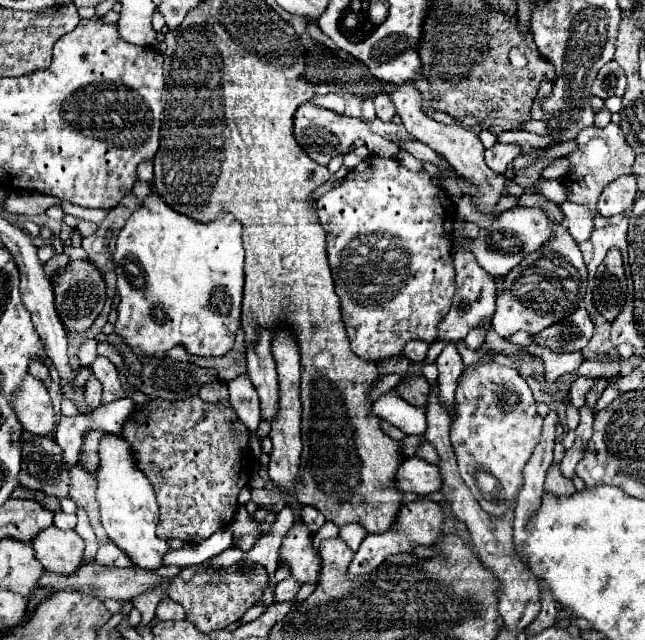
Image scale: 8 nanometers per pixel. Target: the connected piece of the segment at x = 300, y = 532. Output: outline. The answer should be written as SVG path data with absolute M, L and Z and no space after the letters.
M294 523L294 527L286 533L280 547L280 561L290 565L290 577L302 585L320 577L322 561L312 547L312 535L304 523Z

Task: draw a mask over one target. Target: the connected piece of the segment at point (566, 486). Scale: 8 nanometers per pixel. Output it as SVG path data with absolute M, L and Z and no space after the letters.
M550 467L548 469L544 489L550 491L552 495L556 495L556 497L568 497L568 495L574 495L576 493L572 481L566 481L566 477L562 477L560 467Z

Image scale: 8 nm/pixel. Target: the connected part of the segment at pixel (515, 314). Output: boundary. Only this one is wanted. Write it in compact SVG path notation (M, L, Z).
M558 225L558 233L546 245L542 245L538 253L530 253L530 257L526 257L504 277L504 291L496 301L492 329L500 337L508 339L516 331L536 335L542 329L566 319L572 313L572 307L576 311L584 301L586 277L588 271L574 237L566 227Z

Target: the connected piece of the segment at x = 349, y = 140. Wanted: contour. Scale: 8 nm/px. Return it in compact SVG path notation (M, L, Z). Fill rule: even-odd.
M304 103L296 111L294 135L296 135L298 145L306 151L306 155L310 159L314 159L316 163L320 163L320 165L328 165L334 157L348 153L356 139L366 141L368 143L368 151L374 153L374 155L380 155L380 157L396 159L396 155L400 151L400 147L396 143L372 133L362 119L352 119L352 117L346 117L346 115L340 115L340 113L334 113L334 111L328 111L328 109L320 109L314 103Z

